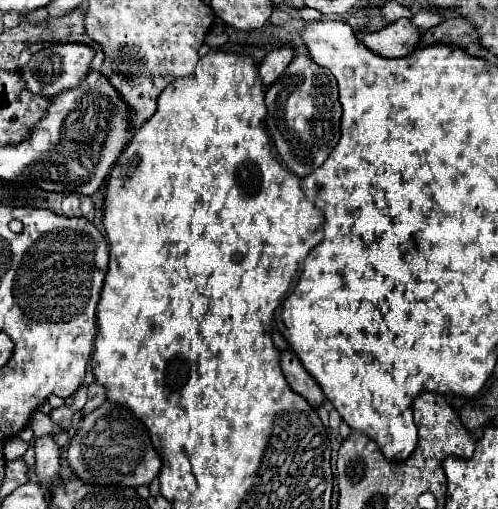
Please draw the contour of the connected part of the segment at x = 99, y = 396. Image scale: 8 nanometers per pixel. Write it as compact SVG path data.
M91 382L89 384L89 398L87 398L87 404L81 410L81 414L89 414L97 406L101 406L101 402L105 402L105 398L107 398L105 396L105 386L101 386L99 382Z

